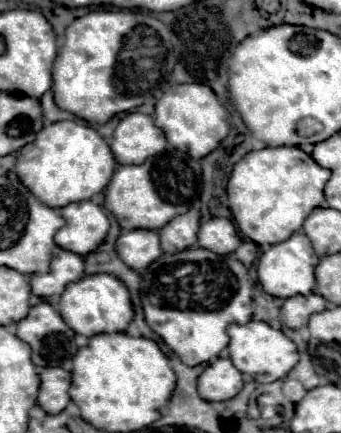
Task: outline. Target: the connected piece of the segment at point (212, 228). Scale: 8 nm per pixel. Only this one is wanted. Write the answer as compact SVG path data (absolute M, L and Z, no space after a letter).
M210 218L198 230L198 246L218 254L230 254L240 246L240 238L228 218Z

